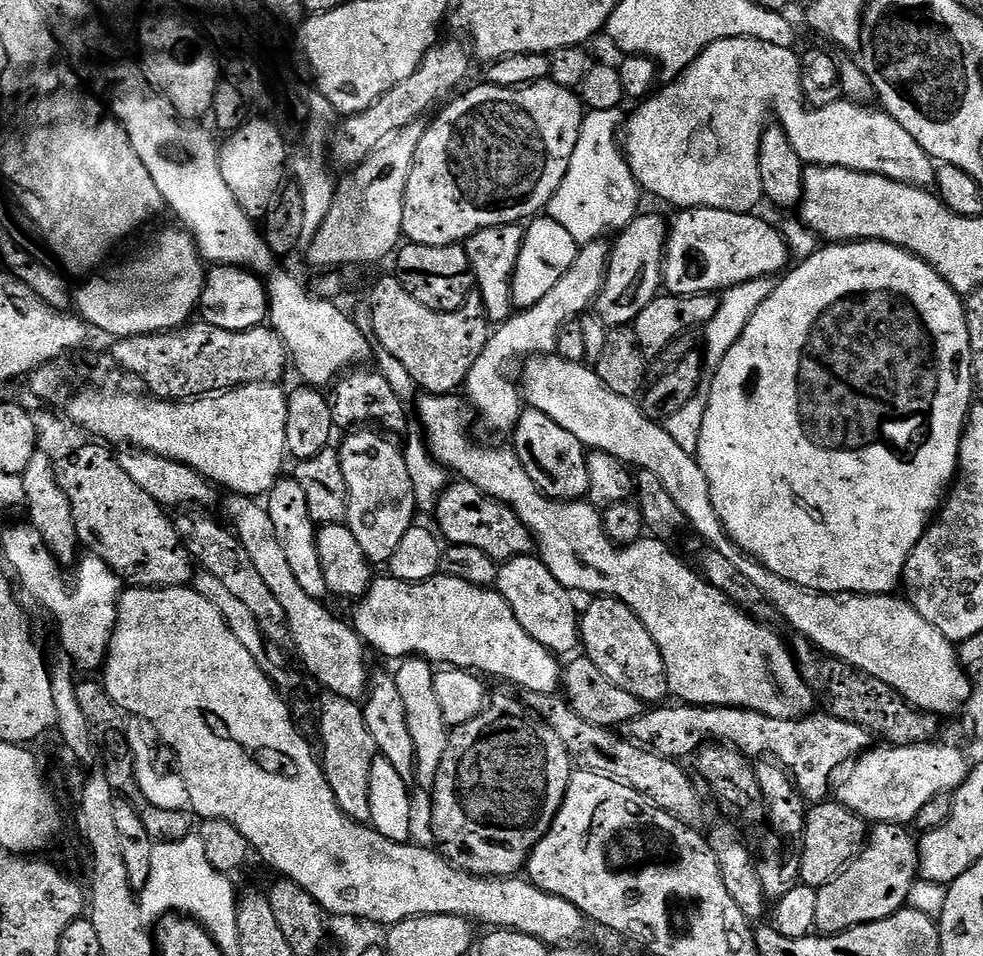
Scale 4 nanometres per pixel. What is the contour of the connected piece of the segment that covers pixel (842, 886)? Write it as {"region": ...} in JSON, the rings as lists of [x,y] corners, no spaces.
{"region":[[[876,824],[873,829],[867,833],[860,855],[828,884],[816,889],[818,907],[814,918],[817,933],[845,932],[885,920],[909,903],[908,895],[912,892],[912,883],[917,883],[920,867],[917,837],[902,824]]]}

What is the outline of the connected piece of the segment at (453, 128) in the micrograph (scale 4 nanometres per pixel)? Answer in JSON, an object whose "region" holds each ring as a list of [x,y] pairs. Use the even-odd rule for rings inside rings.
{"region":[[[550,78],[539,80],[536,84],[525,84],[523,88],[503,88],[487,82],[481,82],[477,88],[470,88],[460,94],[465,94],[465,96],[457,95],[455,98],[449,99],[439,109],[438,115],[440,117],[432,125],[430,123],[427,125],[422,136],[422,142],[418,144],[410,182],[406,182],[406,202],[404,203],[404,217],[402,218],[403,239],[409,244],[421,244],[422,246],[464,244],[478,230],[497,228],[503,224],[519,224],[539,217],[554,198],[558,186],[562,186],[562,178],[566,178],[570,158],[574,158],[574,146],[578,142],[578,134],[584,125],[586,105],[573,89],[563,88],[555,84]]]}

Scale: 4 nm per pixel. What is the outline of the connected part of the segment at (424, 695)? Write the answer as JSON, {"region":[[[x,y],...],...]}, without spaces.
{"region":[[[405,658],[399,661],[395,669],[398,695],[402,698],[402,706],[406,706],[406,722],[410,726],[410,738],[414,738],[416,751],[415,783],[420,783],[424,790],[431,789],[436,782],[436,775],[442,766],[442,754],[446,754],[449,729],[444,723],[442,706],[436,693],[436,673],[431,660],[423,658]]]}

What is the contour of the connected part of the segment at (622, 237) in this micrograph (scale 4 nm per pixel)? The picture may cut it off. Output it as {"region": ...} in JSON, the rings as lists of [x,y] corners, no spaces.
{"region":[[[637,215],[632,223],[626,225],[611,245],[604,288],[594,305],[595,315],[609,329],[631,325],[662,288],[664,245],[668,242],[669,221],[660,216],[644,215]]]}

